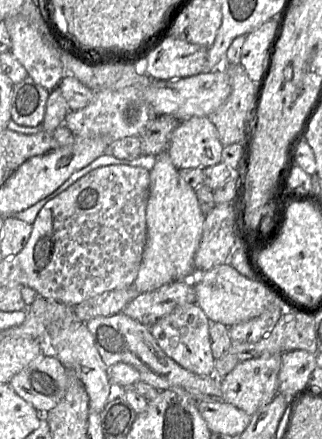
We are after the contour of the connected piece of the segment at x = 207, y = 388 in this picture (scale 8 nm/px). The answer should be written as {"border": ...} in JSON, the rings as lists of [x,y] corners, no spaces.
{"border":[[[124,313],[92,318],[86,322],[86,326],[94,338],[95,345],[99,351],[99,354],[101,355],[103,362],[109,368],[116,363],[123,362],[133,366],[140,373],[140,377],[143,382],[152,385],[158,390],[180,388],[186,391],[196,401],[223,401],[223,394],[221,390],[221,381],[223,377],[217,377],[216,375],[200,376],[177,364],[160,348],[156,339],[152,335],[149,326],[132,319]]]}

